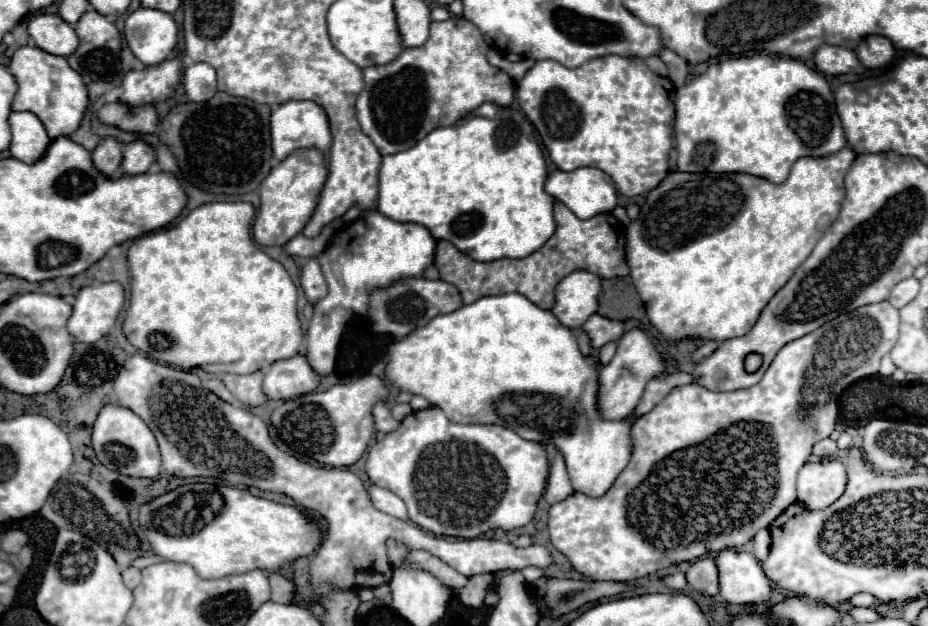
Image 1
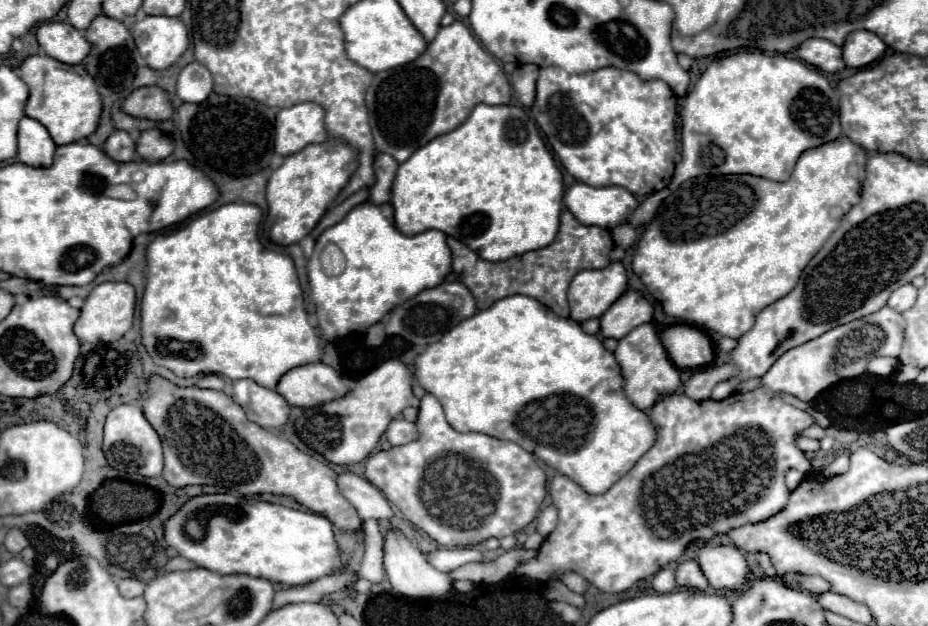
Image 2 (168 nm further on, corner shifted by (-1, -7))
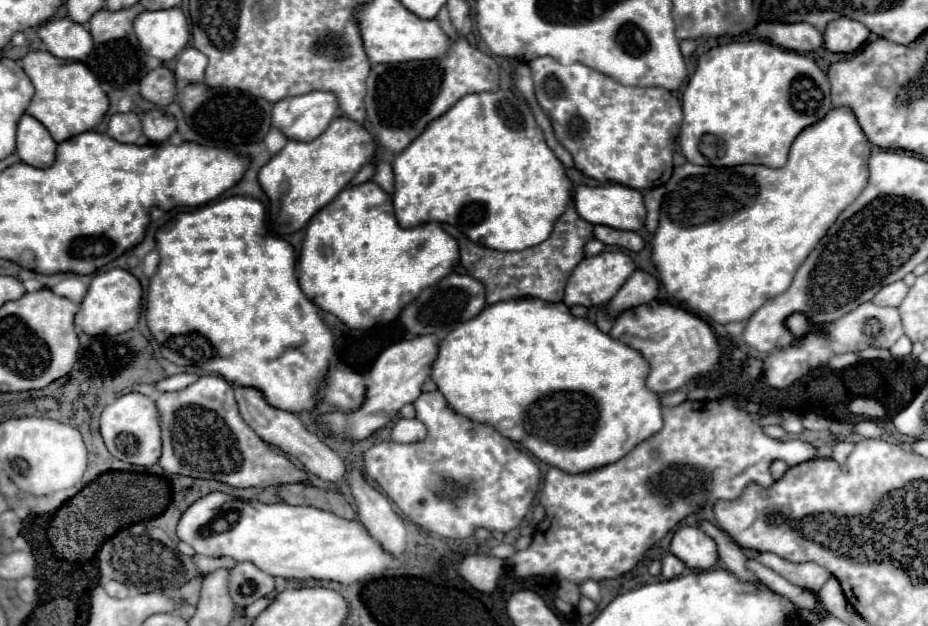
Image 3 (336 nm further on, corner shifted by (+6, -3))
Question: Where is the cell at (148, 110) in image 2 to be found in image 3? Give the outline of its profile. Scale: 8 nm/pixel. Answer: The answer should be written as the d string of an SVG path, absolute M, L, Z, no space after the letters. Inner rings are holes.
M159 66L159 68L151 70L141 80L141 96L159 106L171 104L177 96L175 74L167 66Z

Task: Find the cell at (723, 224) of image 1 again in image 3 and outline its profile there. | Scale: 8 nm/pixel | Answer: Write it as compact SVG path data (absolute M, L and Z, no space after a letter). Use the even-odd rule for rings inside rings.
M841 106L841 108L831 108L821 120L817 120L815 124L805 128L795 138L795 142L791 146L791 152L789 152L789 162L783 168L767 168L767 166L761 166L761 164L759 166L743 164L743 166L733 166L733 168L715 168L715 166L695 166L695 164L689 164L689 162L675 168L671 180L665 184L667 194L665 194L665 200L663 200L663 206L661 206L659 228L653 234L653 240L651 240L653 262L659 270L661 284L665 286L665 290L669 292L669 296L675 302L689 308L691 312L705 318L707 322L729 324L729 322L747 320L757 308L761 308L761 304L765 304L765 300L777 296L777 294L785 292L785 288L789 288L789 284L793 280L793 274L803 264L803 260L809 256L809 252L817 246L817 242L825 236L825 232L835 224L837 216L863 192L863 188L869 180L869 168L867 168L869 154L871 154L871 144L865 138L853 110L847 108L847 106Z

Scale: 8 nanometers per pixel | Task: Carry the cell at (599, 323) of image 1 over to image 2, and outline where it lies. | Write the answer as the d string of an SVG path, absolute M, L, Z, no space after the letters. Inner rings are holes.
M634 290L620 296L600 318L600 334L604 338L620 340L636 326L652 320L652 304Z

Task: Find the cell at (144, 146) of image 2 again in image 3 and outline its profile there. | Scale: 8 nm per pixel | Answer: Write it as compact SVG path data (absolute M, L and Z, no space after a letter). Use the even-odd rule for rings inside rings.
M151 110L143 116L143 134L153 142L153 144L161 144L165 142L173 130L175 130L177 122L173 116L165 114L163 110Z

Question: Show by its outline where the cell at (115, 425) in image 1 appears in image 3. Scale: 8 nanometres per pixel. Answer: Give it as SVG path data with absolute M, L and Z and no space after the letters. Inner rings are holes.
M137 392L119 396L101 414L101 436L115 458L139 466L157 464L161 456L161 420L155 400Z

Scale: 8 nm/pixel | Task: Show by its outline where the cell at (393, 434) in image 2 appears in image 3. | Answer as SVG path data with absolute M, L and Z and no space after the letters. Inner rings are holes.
M399 418L391 428L391 440L393 442L421 442L427 436L427 428L419 420L407 420Z

